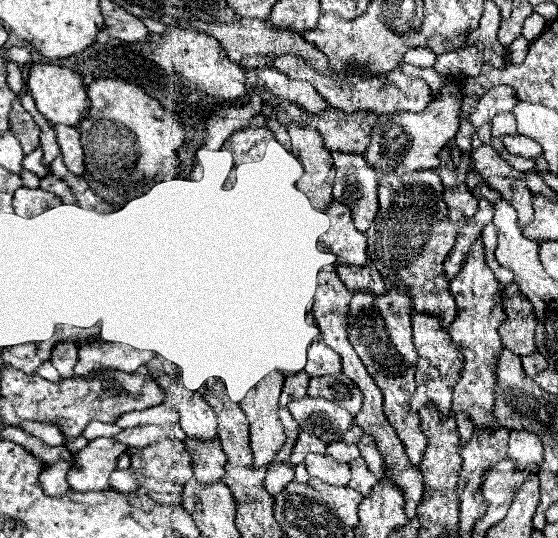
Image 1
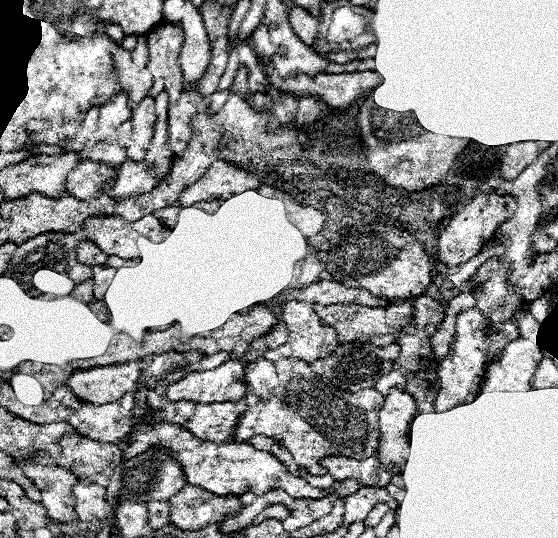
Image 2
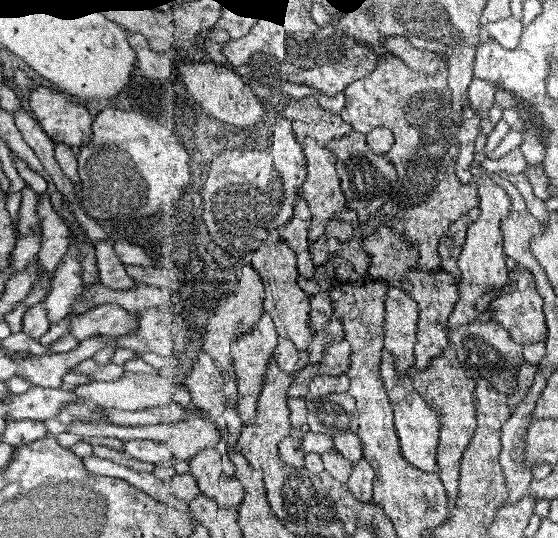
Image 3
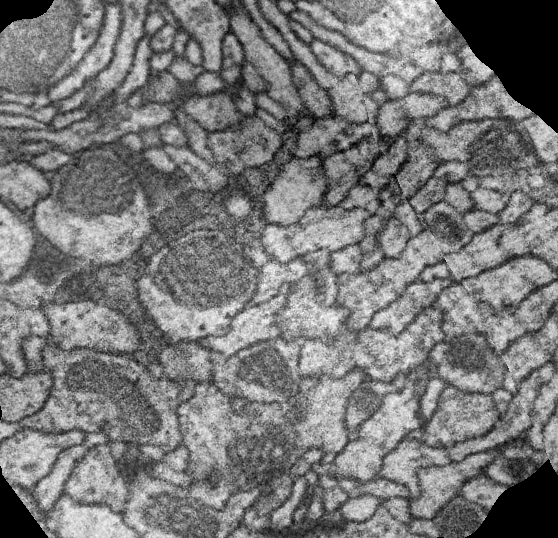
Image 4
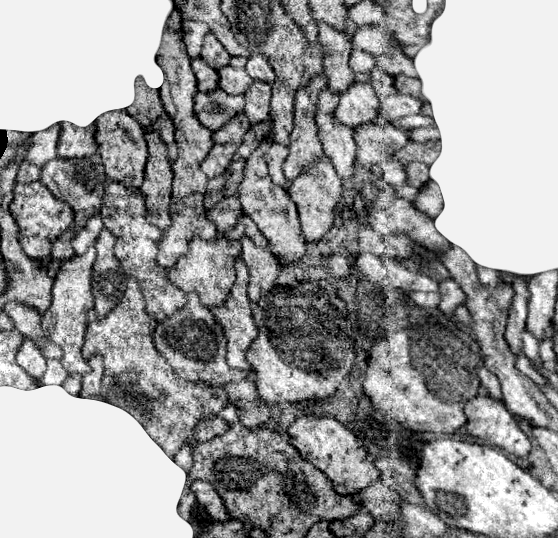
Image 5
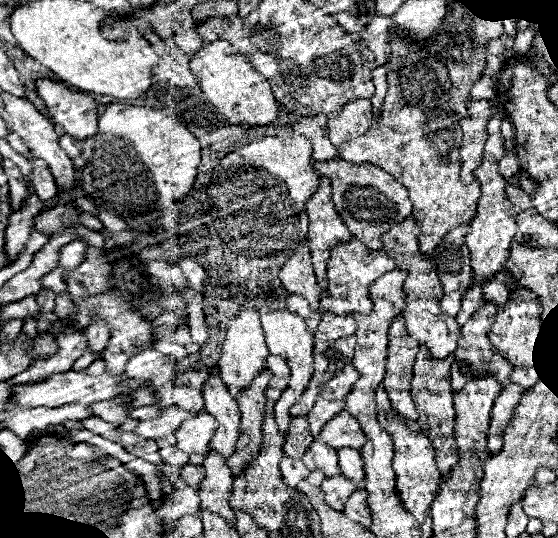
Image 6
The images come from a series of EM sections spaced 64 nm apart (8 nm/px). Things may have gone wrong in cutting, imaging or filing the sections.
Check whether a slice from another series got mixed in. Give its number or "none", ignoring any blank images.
none

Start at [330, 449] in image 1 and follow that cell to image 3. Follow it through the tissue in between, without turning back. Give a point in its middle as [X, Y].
[349, 445]

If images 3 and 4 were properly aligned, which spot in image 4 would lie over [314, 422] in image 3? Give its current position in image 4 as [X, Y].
[439, 207]

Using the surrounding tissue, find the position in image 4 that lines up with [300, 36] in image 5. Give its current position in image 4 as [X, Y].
[453, 121]

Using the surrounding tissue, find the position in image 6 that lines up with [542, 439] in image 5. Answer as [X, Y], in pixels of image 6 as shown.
[21, 91]

